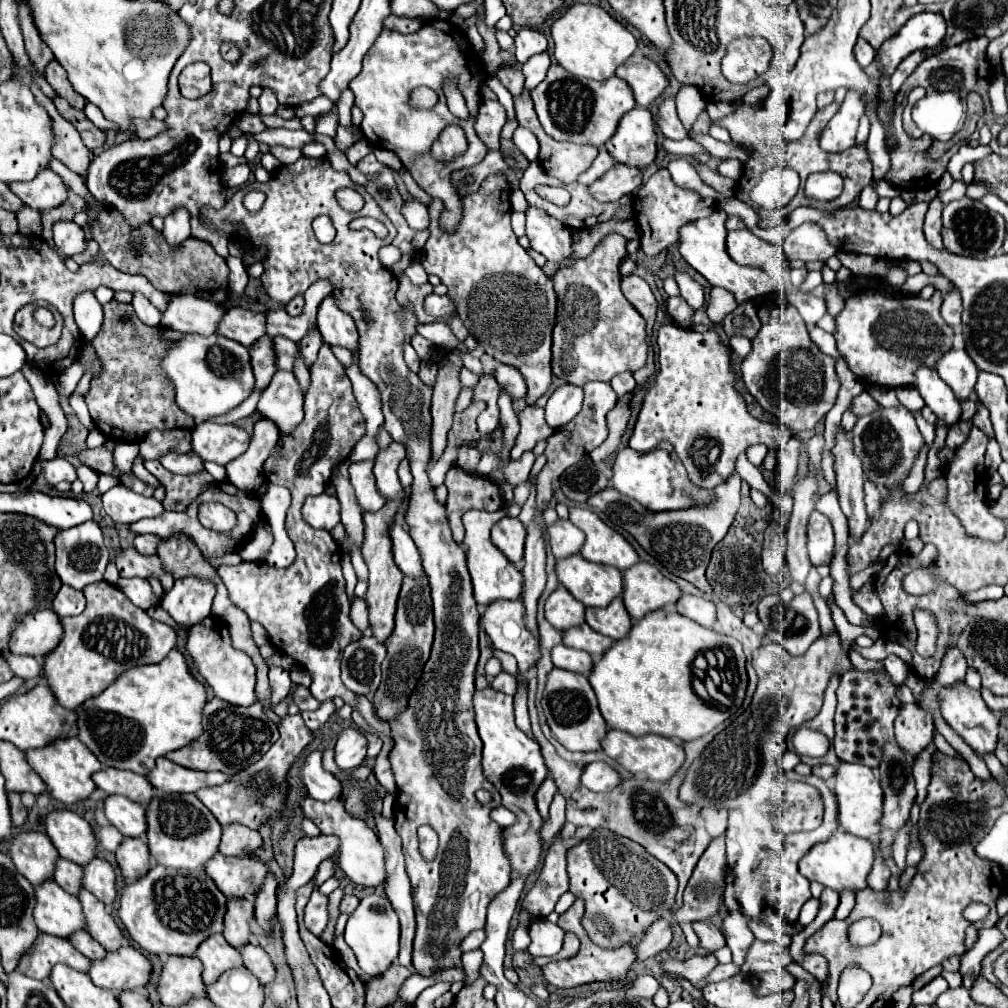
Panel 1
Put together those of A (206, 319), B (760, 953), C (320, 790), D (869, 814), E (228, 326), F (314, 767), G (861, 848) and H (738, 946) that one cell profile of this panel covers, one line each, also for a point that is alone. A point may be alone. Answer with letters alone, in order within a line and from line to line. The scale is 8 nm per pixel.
A
B
C F
D
E
G
H

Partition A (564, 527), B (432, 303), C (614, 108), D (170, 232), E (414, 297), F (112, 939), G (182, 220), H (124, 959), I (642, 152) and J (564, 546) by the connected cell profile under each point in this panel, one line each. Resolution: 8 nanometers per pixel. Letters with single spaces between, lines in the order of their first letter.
A J
B
C
D G
E
F
H
I

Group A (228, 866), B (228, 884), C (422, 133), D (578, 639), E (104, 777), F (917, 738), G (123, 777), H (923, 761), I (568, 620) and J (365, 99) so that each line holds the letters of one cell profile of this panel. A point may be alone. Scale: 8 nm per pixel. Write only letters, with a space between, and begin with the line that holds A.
A B
C J
D
E G
F
H
I

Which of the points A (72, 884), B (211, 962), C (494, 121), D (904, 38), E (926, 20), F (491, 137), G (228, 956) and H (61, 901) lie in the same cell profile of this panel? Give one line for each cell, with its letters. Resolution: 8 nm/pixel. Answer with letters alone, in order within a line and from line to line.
A
B G
C F
D E
H

